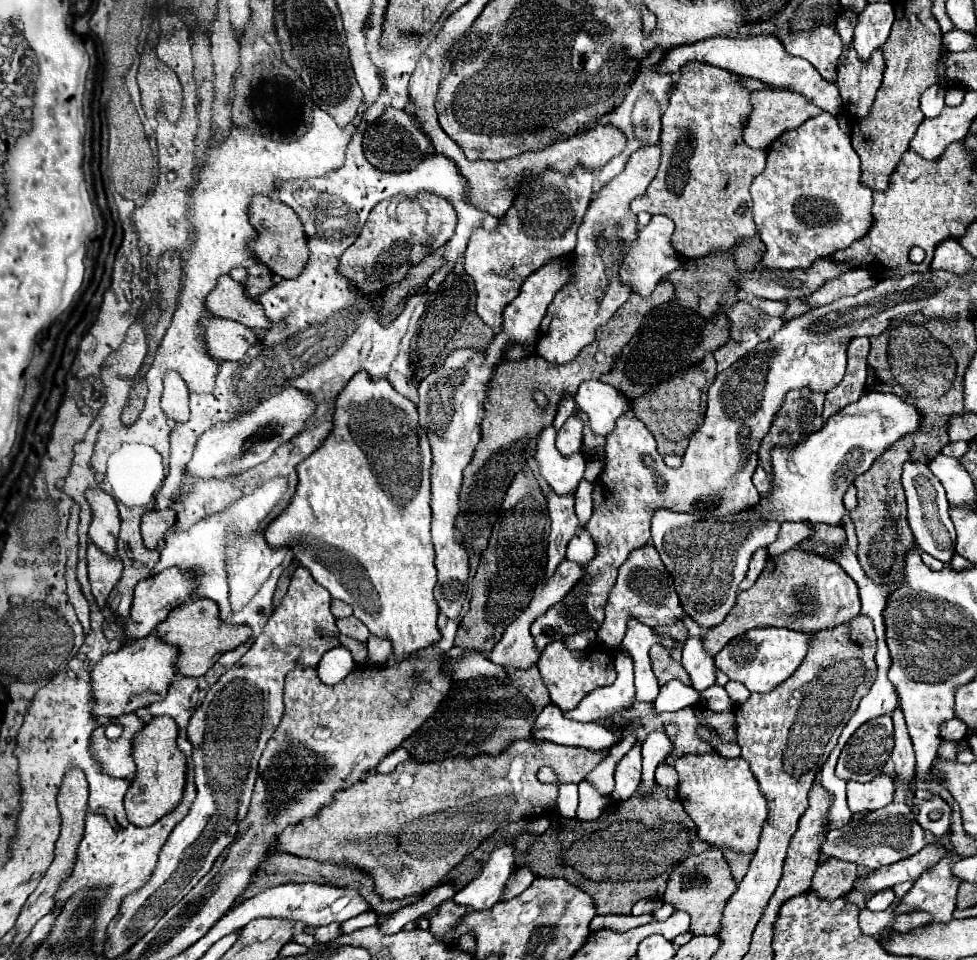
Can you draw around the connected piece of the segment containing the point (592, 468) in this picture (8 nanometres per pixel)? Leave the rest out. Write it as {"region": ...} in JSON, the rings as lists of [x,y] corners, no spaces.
{"region":[[[595,460],[593,463],[591,463],[591,461],[587,461],[584,479],[592,483],[595,482],[595,480],[599,477],[598,474],[602,472],[602,468],[603,464],[600,460]]]}

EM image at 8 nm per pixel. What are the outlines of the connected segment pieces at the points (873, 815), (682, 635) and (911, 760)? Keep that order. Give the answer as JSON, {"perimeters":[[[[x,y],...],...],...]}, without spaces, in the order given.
{"perimeters":[[[[891,802],[889,806],[881,810],[867,812],[859,820],[851,820],[847,826],[829,830],[827,840],[821,846],[821,854],[825,858],[835,856],[839,860],[863,864],[871,870],[877,870],[877,868],[889,866],[893,862],[899,862],[903,858],[917,854],[921,848],[925,848],[925,844],[927,844],[925,832],[915,820],[915,814],[911,812],[911,808],[905,802]]],[[[677,622],[677,624],[673,624],[673,626],[657,626],[655,632],[659,632],[659,634],[669,634],[669,636],[673,636],[673,638],[679,640],[679,642],[685,642],[685,640],[687,640],[687,628],[683,626],[683,622]]],[[[895,708],[891,712],[891,718],[895,724],[895,748],[893,748],[891,760],[895,762],[895,770],[897,770],[899,778],[903,778],[903,782],[905,782],[915,772],[915,750],[911,746],[911,738],[909,738],[901,708]]]]}

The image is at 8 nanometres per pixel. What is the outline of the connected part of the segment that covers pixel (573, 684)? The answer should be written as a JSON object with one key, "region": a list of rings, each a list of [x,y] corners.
{"region":[[[551,642],[541,652],[541,658],[537,662],[539,672],[543,676],[543,682],[549,688],[551,702],[557,704],[563,712],[569,712],[577,708],[577,704],[585,698],[585,694],[593,692],[595,688],[609,686],[615,682],[615,654],[619,648],[607,648],[597,642],[597,646],[589,646],[587,650],[567,650],[567,644],[563,642]]]}

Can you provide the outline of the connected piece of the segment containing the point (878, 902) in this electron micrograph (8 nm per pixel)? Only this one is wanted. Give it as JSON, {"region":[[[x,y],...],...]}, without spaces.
{"region":[[[881,890],[881,892],[877,892],[869,902],[867,902],[867,908],[869,910],[885,910],[885,908],[889,908],[891,904],[893,904],[893,900],[895,900],[895,894],[893,894],[893,890]]]}

